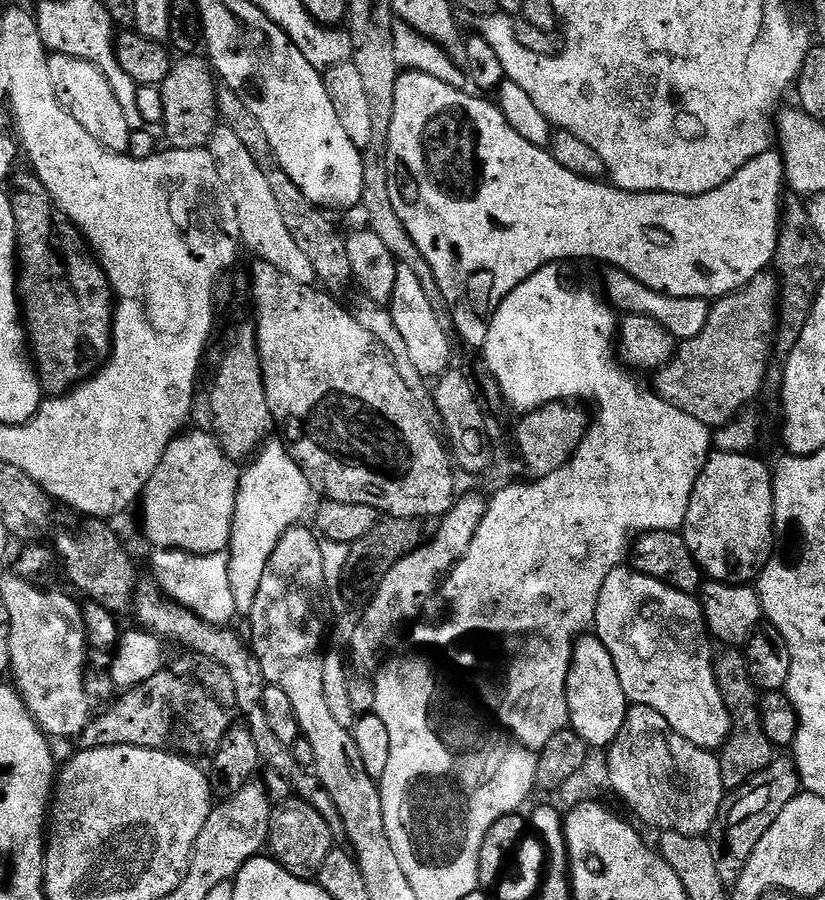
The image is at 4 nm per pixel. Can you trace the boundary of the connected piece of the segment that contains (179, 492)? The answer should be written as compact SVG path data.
M211 431L187 432L170 442L162 462L154 470L150 482L146 482L138 501L138 509L140 508L141 514L144 515L144 536L156 550L173 548L190 554L222 552L227 549L232 537L240 472L232 457L226 455Z

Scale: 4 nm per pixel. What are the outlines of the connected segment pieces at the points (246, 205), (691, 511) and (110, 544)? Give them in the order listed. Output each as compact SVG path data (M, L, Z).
M217 126L206 147L214 158L218 175L222 177L222 182L236 207L243 247L248 247L256 260L270 262L296 282L313 285L317 281L314 266L311 265L310 258L306 258L306 254L302 254L300 247L294 243L290 230L286 230L286 222L282 222L282 214L278 211L274 193L270 191L270 185L266 182L258 162L250 158L250 150L246 150L245 144L234 135L234 130L223 126Z
M713 451L691 494L682 535L701 571L715 583L746 586L757 581L775 551L772 470L754 457Z
M88 522L77 532L60 532L54 543L55 555L64 559L64 572L68 580L91 603L100 604L106 610L117 614L131 609L138 587L136 566L124 544L107 528L104 522Z

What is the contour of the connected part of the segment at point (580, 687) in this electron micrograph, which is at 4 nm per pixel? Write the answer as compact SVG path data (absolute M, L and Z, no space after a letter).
M595 634L581 635L572 648L572 665L568 671L568 718L572 731L587 742L589 749L607 750L618 738L629 707L610 650L602 646Z

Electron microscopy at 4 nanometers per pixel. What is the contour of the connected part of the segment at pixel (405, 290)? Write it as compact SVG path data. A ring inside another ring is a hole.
M397 263L398 282L394 282L394 294L390 311L394 318L394 326L398 326L402 338L410 353L410 359L414 366L426 378L438 378L442 373L449 371L452 360L452 348L448 345L449 333L442 326L440 321L441 313L430 306L430 298L426 298L426 290L422 290L422 282L418 282L418 274L410 270L410 266Z

